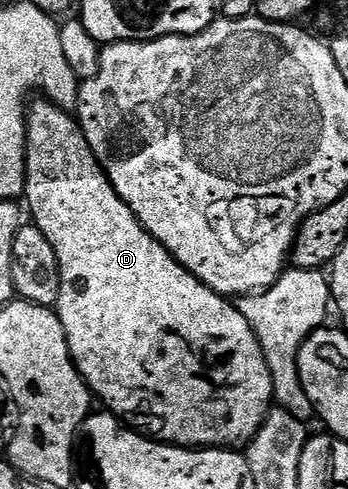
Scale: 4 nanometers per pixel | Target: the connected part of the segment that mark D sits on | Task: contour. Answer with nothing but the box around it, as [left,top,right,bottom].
[24,97,274,449]

